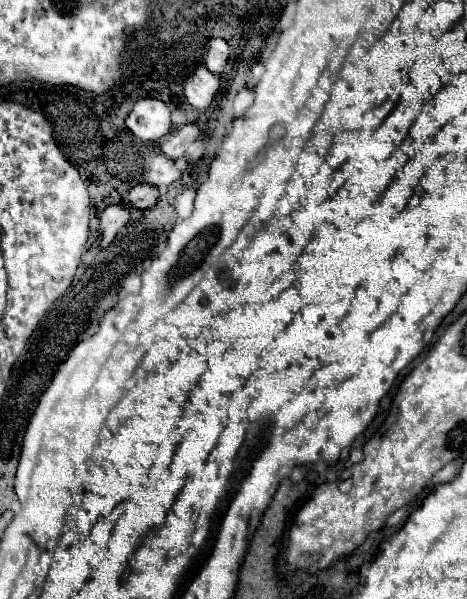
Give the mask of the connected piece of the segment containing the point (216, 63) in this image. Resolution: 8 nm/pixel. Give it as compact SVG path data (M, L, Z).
M213 38L211 44L209 44L205 66L213 74L219 74L219 72L223 72L227 60L229 60L229 44L225 40L221 40L221 38Z

